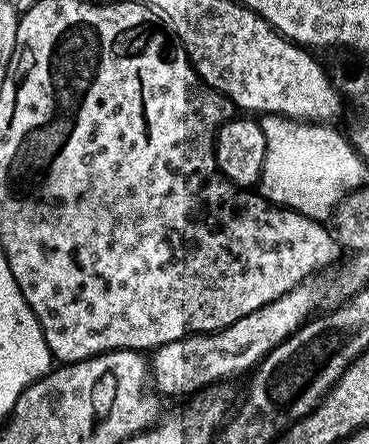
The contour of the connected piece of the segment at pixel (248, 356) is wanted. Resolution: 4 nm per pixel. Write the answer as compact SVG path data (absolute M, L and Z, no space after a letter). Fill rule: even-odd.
M303 282L268 306L260 306L260 310L252 310L252 314L236 318L236 322L218 332L200 332L153 349L148 363L155 389L163 397L186 398L201 392L203 388L209 388L215 382L230 382L233 381L233 376L257 368L275 346L289 338L297 328L301 328L315 311L313 308L318 296L310 286Z

